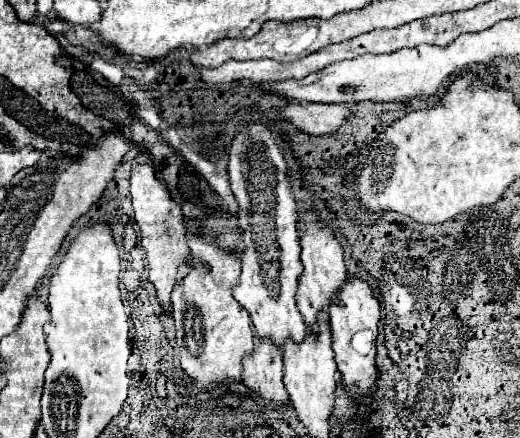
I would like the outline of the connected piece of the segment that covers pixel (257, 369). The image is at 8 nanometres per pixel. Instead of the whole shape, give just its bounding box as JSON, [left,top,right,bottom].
[242,337,288,403]

